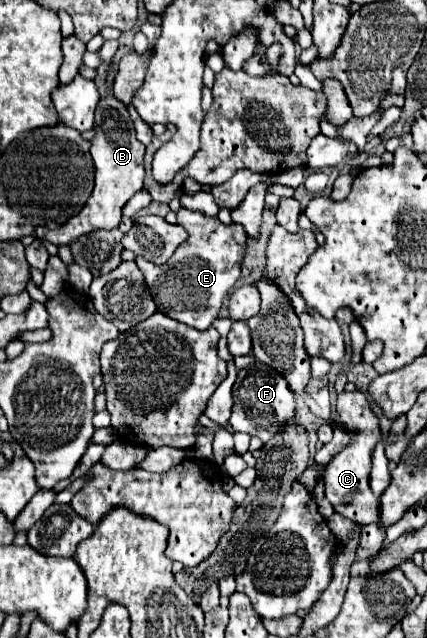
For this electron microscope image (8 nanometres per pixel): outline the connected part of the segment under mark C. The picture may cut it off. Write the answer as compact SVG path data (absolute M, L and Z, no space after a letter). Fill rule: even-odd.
M343 391L337 397L337 417L339 421L343 421L349 429L357 431L351 445L345 447L341 453L337 453L333 457L333 461L322 468L322 474L313 490L313 499L321 500L324 498L324 478L325 477L325 497L329 499L329 503L333 505L333 509L337 513L341 513L343 517L357 521L361 525L369 525L369 523L377 523L379 521L379 503L377 497L371 493L369 489L369 471L371 471L371 453L375 443L381 439L381 431L379 431L379 421L373 415L367 397L361 391L353 391L347 393ZM325 472L325 475L323 475ZM371 495L371 497L367 497Z

